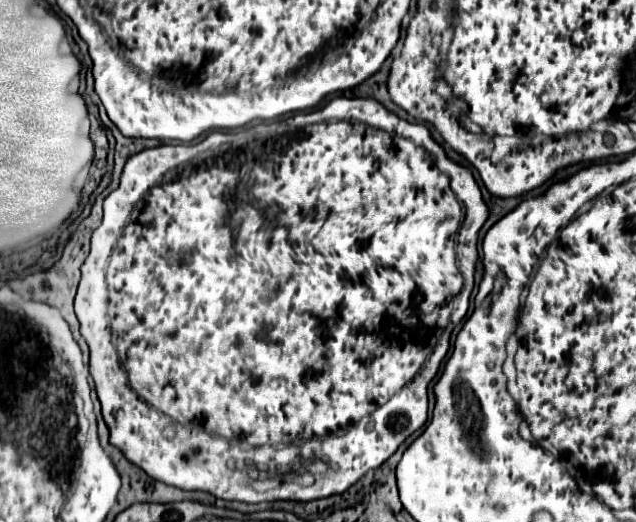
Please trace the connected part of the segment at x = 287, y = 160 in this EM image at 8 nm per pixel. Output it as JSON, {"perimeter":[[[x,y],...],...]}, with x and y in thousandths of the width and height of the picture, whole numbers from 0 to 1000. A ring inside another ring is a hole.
{"perimeter":[[[530,186],[530,190],[524,190],[524,193],[517,193],[517,197],[514,197],[514,201],[511,201],[511,205],[505,205],[505,209],[498,209],[498,213],[492,213],[492,216],[467,216],[467,220],[461,220],[461,224],[454,224],[454,228],[445,228],[445,232],[429,232],[429,236],[420,236],[420,239],[417,239],[417,236],[407,236],[407,239],[401,239],[401,243],[388,243],[388,247],[379,247],[379,251],[369,251],[369,255],[344,255],[344,251],[335,251],[335,255],[329,255],[329,259],[325,259],[325,262],[322,262],[322,266],[319,266],[319,270],[316,270],[316,274],[310,274],[310,278],[307,278],[307,282],[297,282],[297,289],[288,289],[288,282],[278,282],[278,289],[272,289],[272,285],[275,285],[275,282],[266,282],[266,278],[250,278],[250,282],[241,282],[241,285],[225,285],[225,289],[222,289],[222,293],[215,293],[215,297],[209,297],[209,301],[203,301],[203,308],[200,308],[200,312],[197,312],[197,324],[193,324],[193,335],[190,335],[190,351],[187,351],[187,358],[184,358],[184,362],[181,362],[181,366],[178,366],[178,370],[171,370],[171,374],[168,374],[168,377],[165,377],[165,412],[162,412],[162,423],[159,423],[159,429],[157,429],[157,431],[156,431],[156,435],[153,435],[153,439],[149,439],[149,446],[146,446],[146,454],[143,454],[143,485],[140,485],[140,492],[137,492],[137,494],[135,494],[135,496],[134,496],[134,502],[132,502],[132,504],[131,504],[131,511],[127,511],[127,534],[126,534],[126,540],[124,540],[124,554],[121,554],[121,569],[118,569],[118,600],[121,600],[121,611],[124,611],[124,619],[127,619],[127,642],[131,642],[131,649],[134,649],[134,653],[137,653],[137,661],[140,661],[140,715],[143,715],[143,722],[146,722],[146,730],[149,730],[149,749],[153,749],[153,761],[156,761],[156,768],[159,768],[159,791],[162,791],[162,807],[165,807],[165,810],[168,810],[168,818],[171,818],[171,849],[175,849],[175,852],[178,852],[178,856],[184,856],[184,860],[190,860],[190,868],[193,868],[193,872],[197,872],[197,875],[200,875],[200,879],[203,879],[203,883],[206,883],[206,887],[209,887],[209,891],[215,891],[215,895],[222,895],[222,898],[225,898],[225,902],[228,902],[228,906],[231,906],[231,910],[241,910],[241,918],[253,918],[253,921],[256,921],[256,925],[266,925],[266,929],[272,929],[272,933],[285,933],[285,937],[288,937],[288,941],[325,941],[325,944],[332,944],[332,948],[338,948],[338,952],[344,952],[344,956],[354,956],[354,960],[385,960],[385,964],[410,964],[410,960],[436,960],[436,956],[461,956],[461,960],[492,960],[492,956],[505,956],[505,952],[517,952],[517,948],[530,948],[530,944],[539,944],[539,941],[546,941],[546,937],[549,937],[549,933],[552,933],[552,929],[555,929],[555,925],[558,925],[558,921],[564,921],[564,918],[568,918],[568,914],[571,914],[571,910],[574,910],[574,906],[577,906],[577,902],[583,902],[583,898],[593,898],[593,895],[596,895],[596,891],[602,891],[602,887],[605,887],[605,883],[608,883],[608,879],[612,879],[612,875],[615,875],[615,872],[618,872],[618,868],[621,868],[621,864],[624,864],[624,856],[627,856],[627,852],[631,852],[631,849],[634,849],[634,845],[637,845],[637,841],[640,841],[640,837],[643,837],[643,833],[646,833],[646,830],[653,830],[653,826],[656,826],[656,822],[662,822],[662,818],[665,818],[665,814],[668,814],[668,807],[671,807],[671,741],[675,741],[675,734],[678,734],[678,726],[681,726],[681,722],[684,722],[684,718],[687,718],[687,711],[690,711],[690,699],[693,699],[693,692],[697,692],[697,684],[700,684],[700,676],[703,676],[703,672],[706,672],[706,669],[708,669],[708,644],[709,644],[709,634],[712,634],[712,626],[715,626],[715,623],[719,623],[719,619],[722,619],[722,615],[725,615],[725,611],[728,611],[728,607],[731,607],[731,600],[734,600],[734,592],[737,592],[737,565],[741,565],[741,554],[744,554],[744,527],[747,527],[747,508],[750,508],[750,458],[753,458],[753,443],[756,443],[756,435],[759,435],[759,427],[763,427],[763,423],[766,423],[766,418],[767,418],[767,414],[769,414],[769,400],[767,400],[767,395],[766,395],[766,391],[764,391],[764,387],[763,387],[763,385],[761,385],[761,381],[759,381],[759,377],[758,377],[758,372],[756,372],[756,374],[753,374],[753,370],[756,370],[756,364],[755,364],[755,360],[753,360],[753,354],[750,354],[750,351],[748,351],[748,347],[747,347],[747,343],[745,343],[745,339],[744,339],[744,335],[742,335],[742,331],[741,331],[741,328],[739,328],[739,326],[737,326],[737,324],[734,324],[734,320],[728,320],[728,316],[719,316],[719,312],[715,312],[715,308],[709,308],[709,305],[706,305],[706,301],[703,301],[703,297],[700,297],[700,289],[698,289],[698,285],[697,285],[697,282],[693,282],[693,278],[687,278],[687,274],[684,274],[684,270],[681,270],[681,262],[678,262],[678,255],[675,255],[675,247],[671,247],[671,245],[670,245],[670,243],[668,243],[668,241],[665,241],[665,239],[662,239],[662,238],[649,238],[649,236],[643,236],[643,234],[640,234],[640,232],[638,232],[638,230],[634,230],[634,228],[627,228],[627,224],[624,224],[624,220],[618,220],[618,216],[612,216],[612,213],[608,213],[608,209],[605,209],[605,205],[602,205],[602,201],[599,201],[599,197],[593,197],[593,193],[590,193],[590,190],[583,190],[583,188],[555,188],[555,190],[542,190],[542,186]],[[388,400],[404,400],[404,404],[407,404],[407,408],[410,408],[410,423],[414,423],[414,435],[401,435],[401,431],[388,431],[388,427],[382,427],[382,423],[385,423],[385,420],[392,420],[392,416],[385,416],[385,412],[388,412],[388,408],[392,408],[392,404],[388,404]],[[719,443],[725,443],[725,481],[719,481]],[[649,561],[659,561],[659,565],[665,565],[665,569],[668,569],[668,580],[671,580],[671,584],[678,584],[678,588],[700,588],[700,592],[693,592],[693,603],[690,603],[690,615],[687,615],[687,619],[690,619],[690,623],[697,623],[697,630],[698,630],[698,634],[697,634],[697,630],[693,630],[693,626],[690,626],[690,623],[687,623],[687,619],[684,619],[684,623],[662,623],[662,615],[656,615],[656,619],[649,619],[649,615],[646,615],[646,623],[631,623],[631,619],[627,619],[627,611],[631,611],[631,607],[634,607],[634,603],[637,603],[637,600],[640,600],[640,603],[643,603],[643,600],[646,600],[646,565],[649,565]],[[615,638],[621,638],[621,649],[618,649],[618,661],[624,661],[624,665],[605,665],[605,649],[608,649],[608,661],[612,661],[612,657],[615,657]]]}

